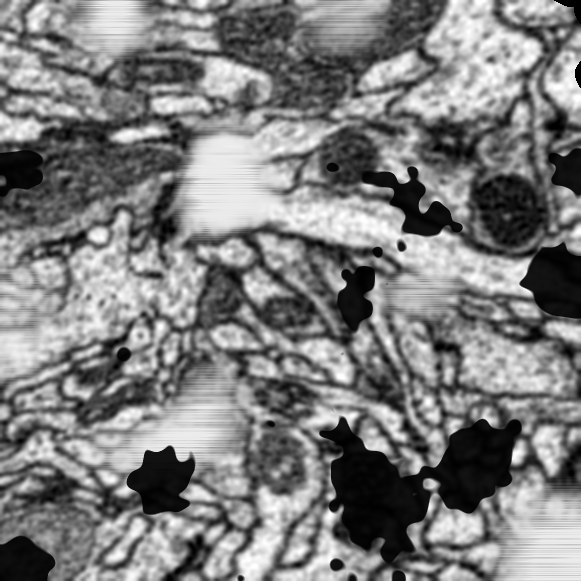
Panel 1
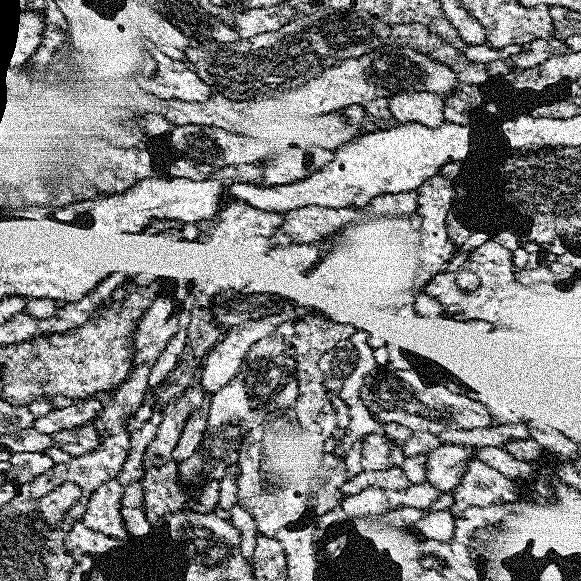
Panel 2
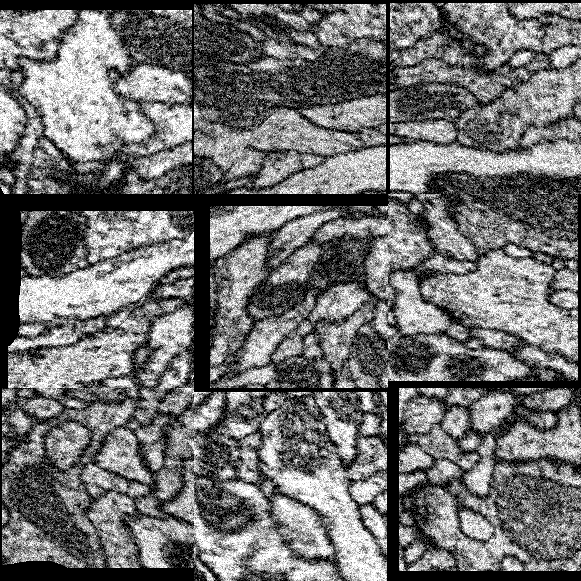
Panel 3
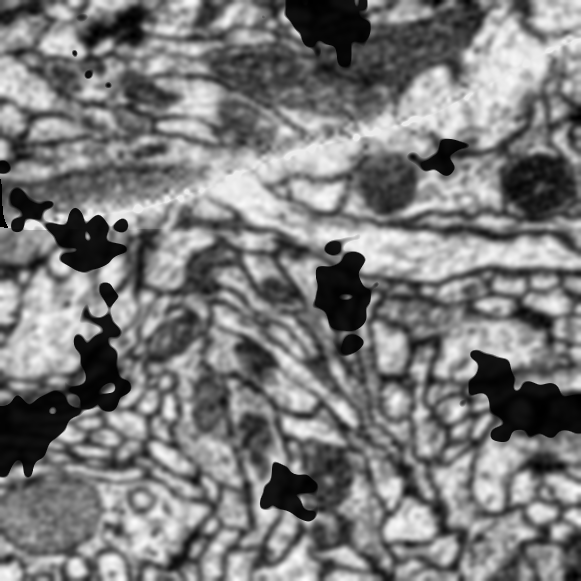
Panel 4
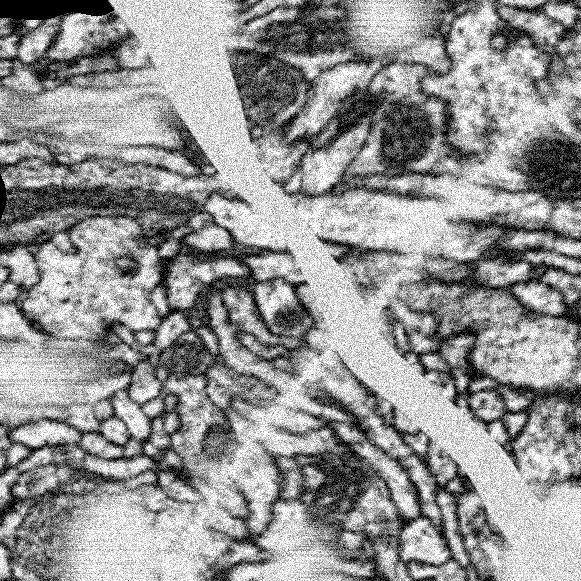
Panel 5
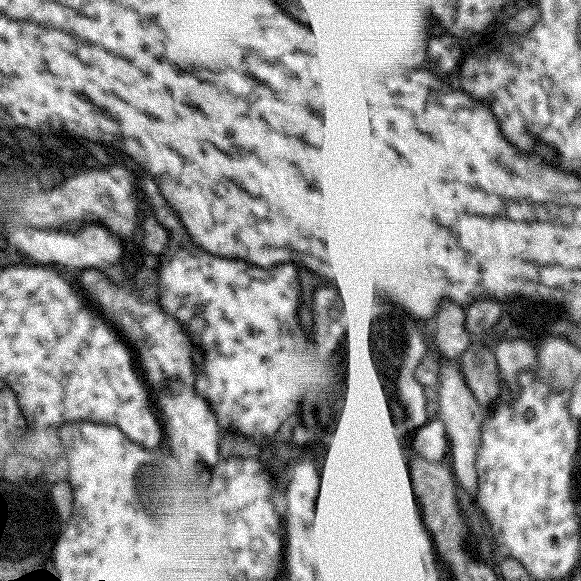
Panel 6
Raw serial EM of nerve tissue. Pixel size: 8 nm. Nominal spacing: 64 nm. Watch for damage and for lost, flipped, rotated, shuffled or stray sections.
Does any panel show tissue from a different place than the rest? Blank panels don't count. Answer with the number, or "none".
6

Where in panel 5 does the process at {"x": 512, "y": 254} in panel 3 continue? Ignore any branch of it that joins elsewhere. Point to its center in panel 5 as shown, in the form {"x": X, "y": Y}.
{"x": 60, "y": 240}

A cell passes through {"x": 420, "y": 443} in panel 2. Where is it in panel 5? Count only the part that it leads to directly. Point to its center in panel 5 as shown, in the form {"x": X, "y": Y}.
{"x": 103, "y": 409}

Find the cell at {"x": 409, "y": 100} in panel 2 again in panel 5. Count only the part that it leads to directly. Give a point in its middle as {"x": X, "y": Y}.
{"x": 156, "y": 158}

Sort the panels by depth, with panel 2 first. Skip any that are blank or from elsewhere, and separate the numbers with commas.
2, 3, 1, 4, 5

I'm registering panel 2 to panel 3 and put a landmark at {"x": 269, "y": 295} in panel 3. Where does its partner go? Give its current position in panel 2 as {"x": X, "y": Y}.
{"x": 249, "y": 298}

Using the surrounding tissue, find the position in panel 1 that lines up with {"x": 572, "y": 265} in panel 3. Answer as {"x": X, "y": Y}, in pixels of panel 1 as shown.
{"x": 51, "y": 256}

